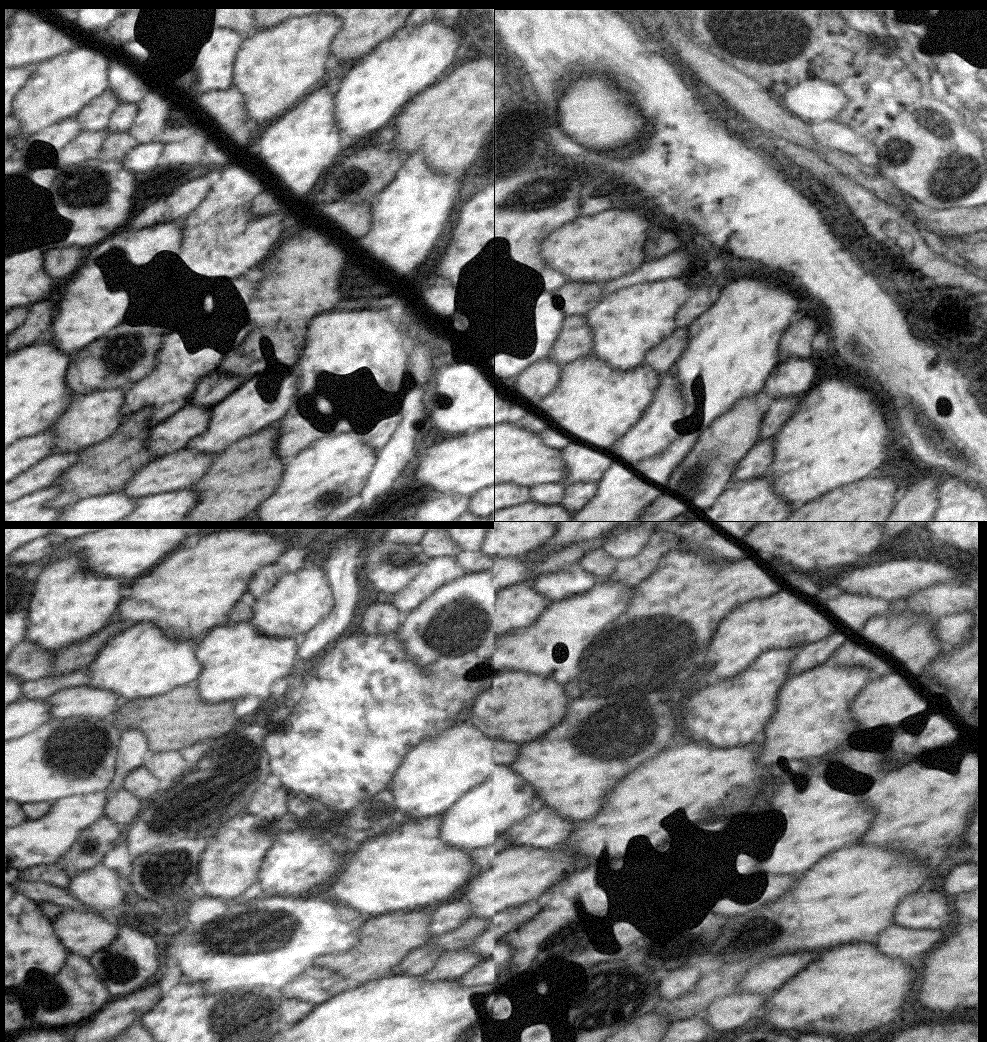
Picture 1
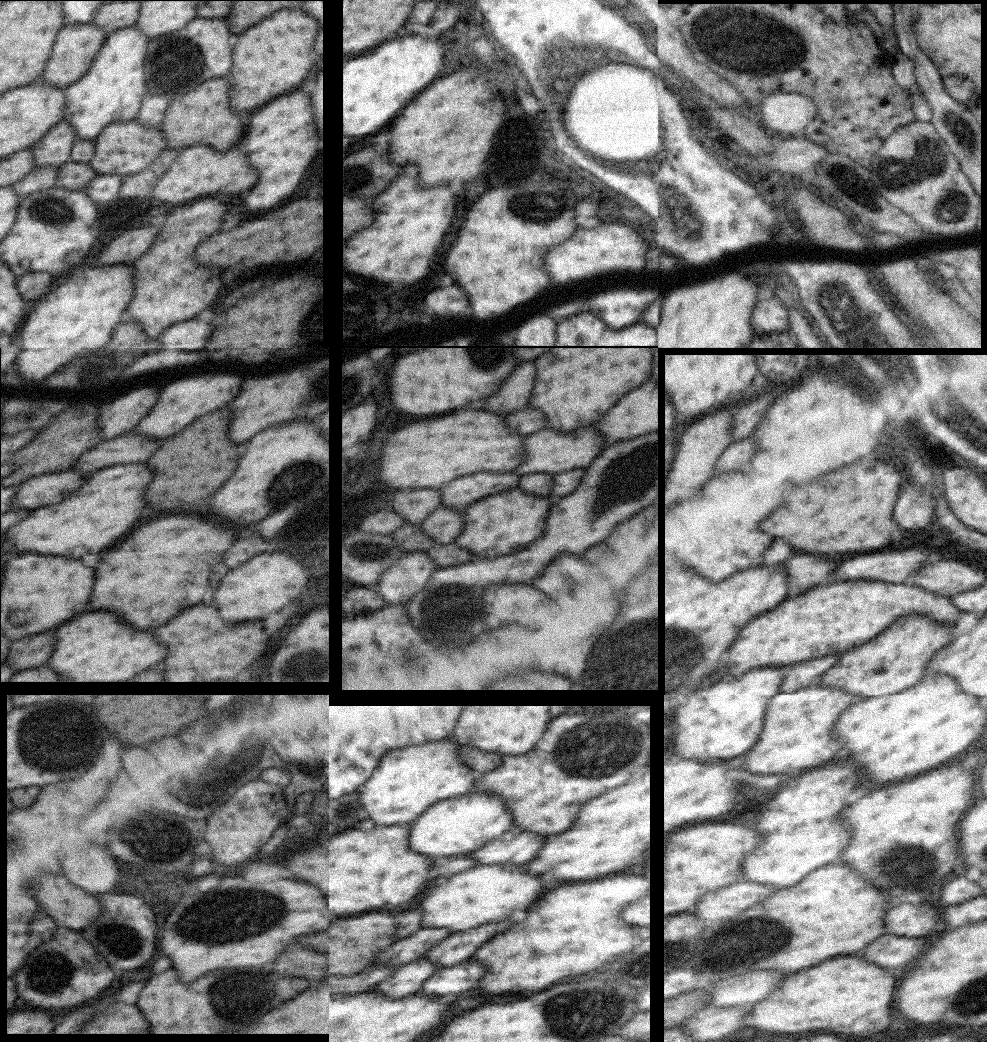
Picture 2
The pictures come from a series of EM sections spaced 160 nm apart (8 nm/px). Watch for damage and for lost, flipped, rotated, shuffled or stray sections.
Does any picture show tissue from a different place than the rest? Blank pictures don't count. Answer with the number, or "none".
none

